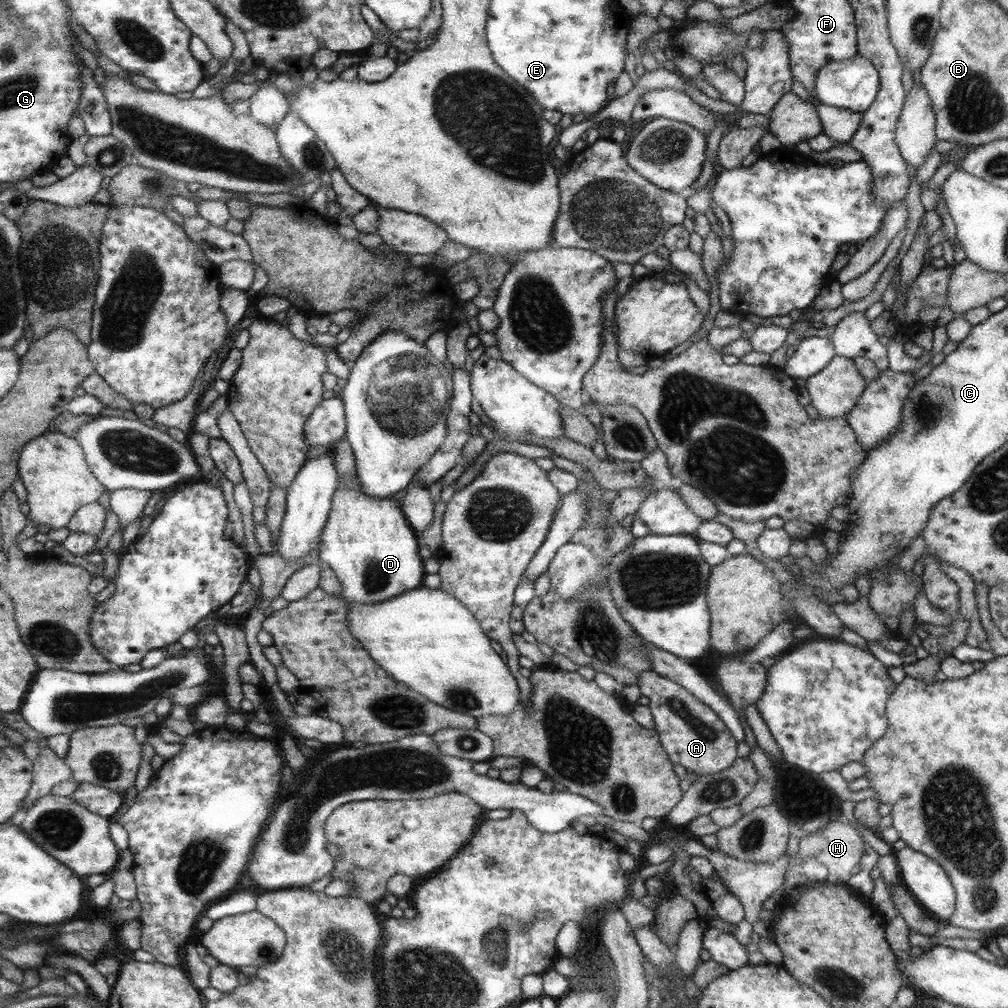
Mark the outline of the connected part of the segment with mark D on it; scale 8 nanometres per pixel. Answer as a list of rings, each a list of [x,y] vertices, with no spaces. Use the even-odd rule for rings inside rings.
[[[357,476],[347,480],[337,480],[334,496],[331,496],[331,508],[326,523],[320,534],[319,557],[320,562],[331,568],[338,580],[340,596],[353,604],[375,604],[383,600],[393,599],[405,592],[417,589],[423,580],[421,558],[417,554],[417,540],[413,530],[409,528],[409,521],[403,518],[400,506],[396,506],[391,497],[371,498],[359,488]]]

